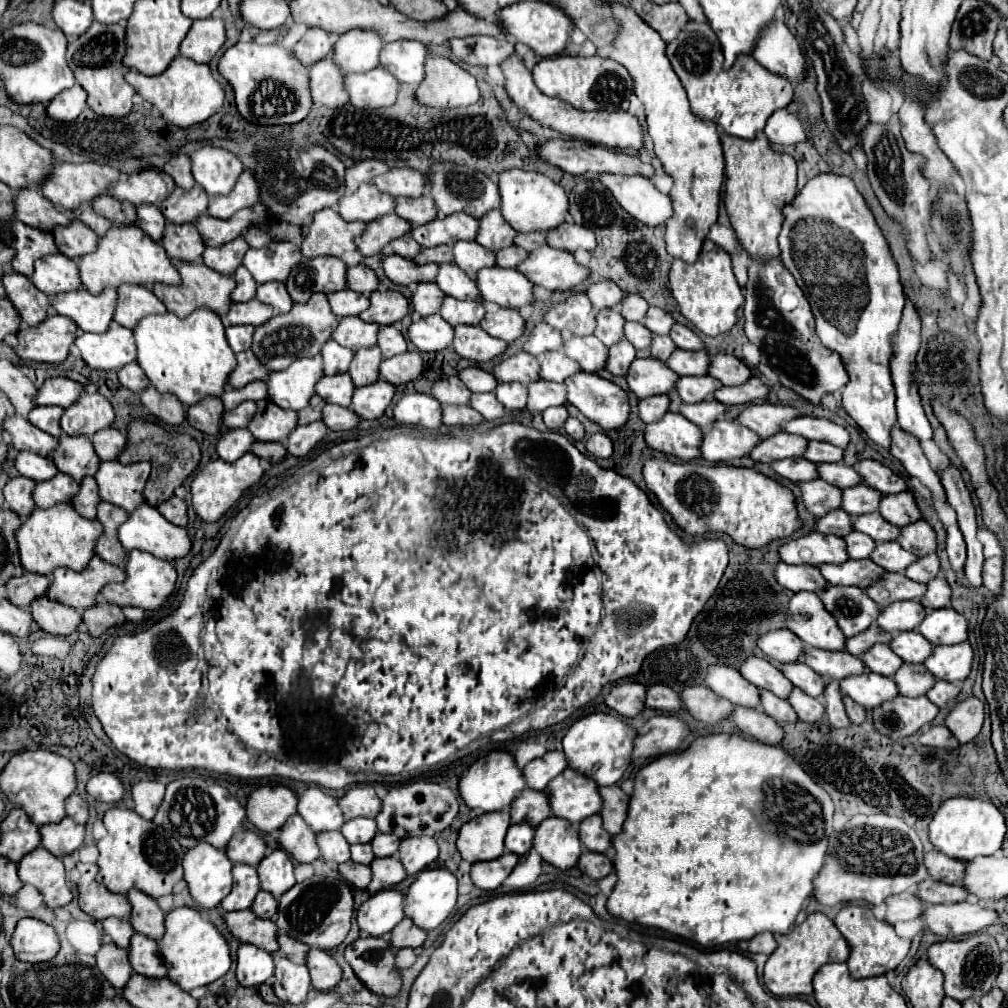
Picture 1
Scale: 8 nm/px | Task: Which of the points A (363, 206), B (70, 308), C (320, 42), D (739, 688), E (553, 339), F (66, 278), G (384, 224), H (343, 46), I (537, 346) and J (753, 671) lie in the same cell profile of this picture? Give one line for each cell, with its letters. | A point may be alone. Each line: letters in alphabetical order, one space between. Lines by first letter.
A
B
C
D
E I
F
G
H
J

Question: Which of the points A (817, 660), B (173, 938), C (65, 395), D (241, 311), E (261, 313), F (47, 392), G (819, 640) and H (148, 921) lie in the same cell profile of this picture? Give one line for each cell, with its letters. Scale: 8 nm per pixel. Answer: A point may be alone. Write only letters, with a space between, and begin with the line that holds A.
A
B
C F
D E
G
H

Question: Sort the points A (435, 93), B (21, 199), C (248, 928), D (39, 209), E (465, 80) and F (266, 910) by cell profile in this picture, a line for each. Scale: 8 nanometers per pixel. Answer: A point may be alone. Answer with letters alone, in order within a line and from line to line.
A E
B D
C
F

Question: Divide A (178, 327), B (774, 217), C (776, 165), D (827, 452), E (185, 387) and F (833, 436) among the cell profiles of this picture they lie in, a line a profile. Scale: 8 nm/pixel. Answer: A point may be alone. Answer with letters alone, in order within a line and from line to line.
A E
B C
D
F

